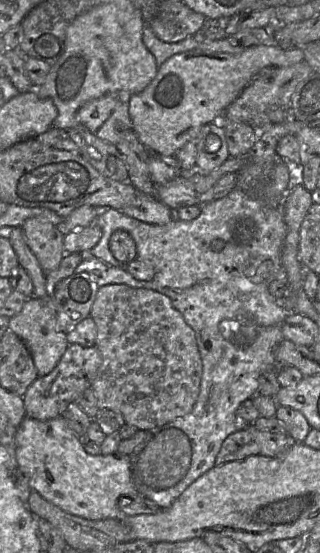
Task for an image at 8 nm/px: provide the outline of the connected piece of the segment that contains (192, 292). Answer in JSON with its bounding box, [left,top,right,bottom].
[74,162,288,509]

